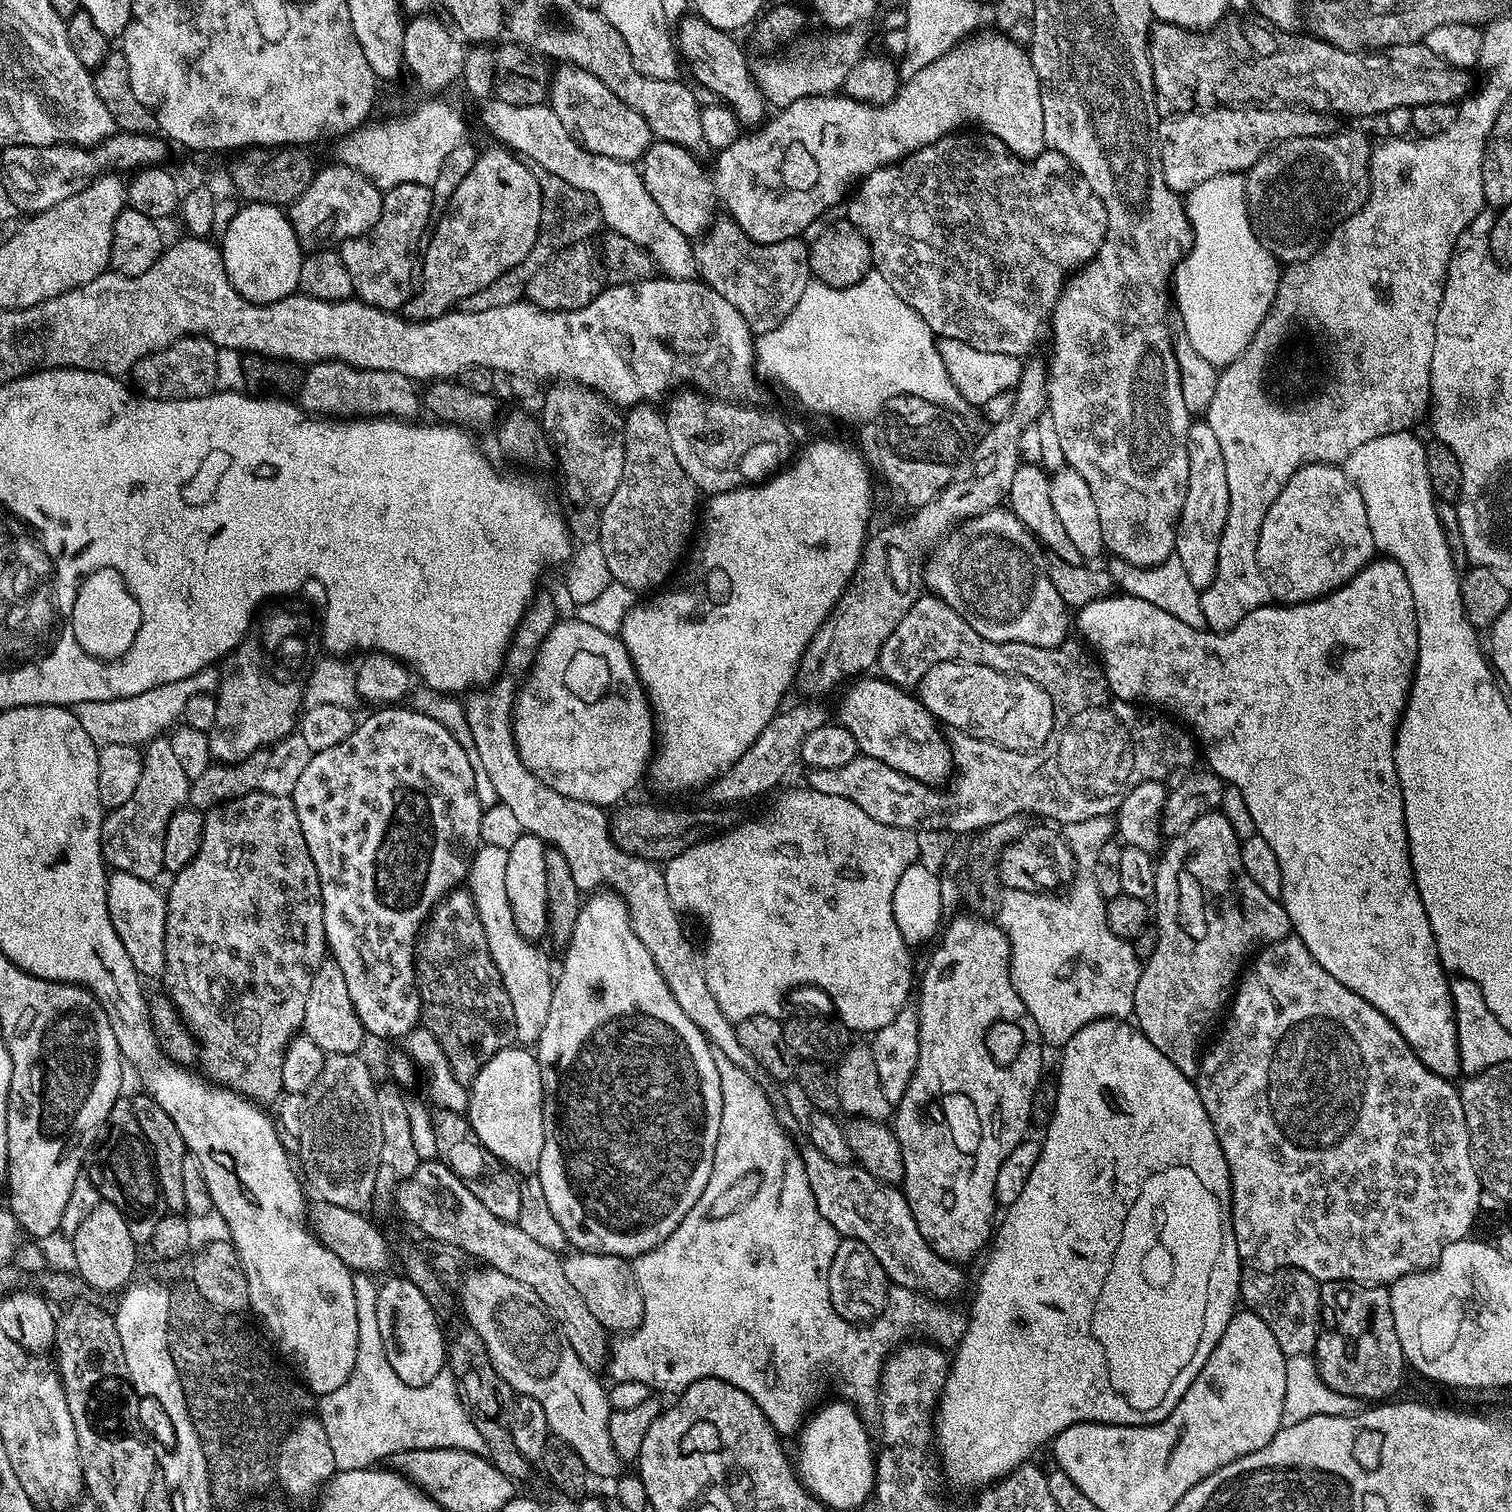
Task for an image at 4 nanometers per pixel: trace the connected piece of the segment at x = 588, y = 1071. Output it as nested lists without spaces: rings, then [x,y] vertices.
[[[604,890],[599,894],[589,895],[581,903],[576,925],[572,935],[567,937],[566,944],[568,953],[564,956],[564,969],[560,976],[558,972],[552,985],[550,1015],[546,1018],[546,1026],[542,1026],[540,1039],[534,1045],[544,1087],[544,1141],[538,1169],[542,1194],[546,1198],[546,1206],[550,1206],[550,1214],[554,1214],[558,1226],[562,1226],[565,1241],[569,1245],[573,1244],[573,1249],[594,1255],[635,1258],[651,1248],[657,1248],[667,1236],[674,1234],[682,1218],[690,1214],[694,1202],[702,1198],[706,1182],[710,1182],[714,1166],[714,1146],[718,1146],[718,1126],[722,1122],[722,1086],[716,1056],[708,1037],[700,1032],[698,1026],[678,1006],[670,987],[663,981],[654,958],[634,934],[628,921],[627,906],[615,892]]]

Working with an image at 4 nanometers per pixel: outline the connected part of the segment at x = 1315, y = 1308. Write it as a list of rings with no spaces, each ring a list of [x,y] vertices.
[[[1281,1266],[1271,1270],[1248,1270],[1240,1278],[1240,1300],[1274,1334],[1285,1357],[1306,1356],[1315,1353],[1316,1340],[1322,1331],[1320,1284],[1301,1268]]]

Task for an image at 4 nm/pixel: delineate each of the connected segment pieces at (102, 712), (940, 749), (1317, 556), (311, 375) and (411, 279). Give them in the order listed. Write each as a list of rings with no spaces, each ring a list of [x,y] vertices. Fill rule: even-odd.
[[[159,684],[156,688],[146,690],[137,696],[118,698],[117,700],[94,700],[75,705],[74,711],[82,730],[98,746],[106,744],[134,744],[147,746],[149,742],[161,735],[163,728],[169,729],[181,719],[186,691],[185,685]],[[176,720],[176,721],[175,721]]]
[[[883,678],[868,679],[861,679],[851,685],[853,688],[852,693],[848,696],[848,709],[845,710],[844,717],[842,717],[843,723],[856,740],[857,749],[863,755],[869,756],[871,760],[877,760],[885,769],[901,772],[929,786],[943,785],[940,783],[952,772],[952,752],[948,749],[943,734],[939,732],[941,729],[932,713],[920,703],[913,693],[912,696],[908,693],[911,691]]]
[[[1307,464],[1296,471],[1290,482],[1286,482],[1274,506],[1266,510],[1262,534],[1258,534],[1258,566],[1266,578],[1268,594],[1273,601],[1291,606],[1328,597],[1343,584],[1351,582],[1361,568],[1372,563],[1377,555],[1362,494],[1356,488],[1353,477],[1348,477],[1344,470],[1334,464]]]
[[[320,360],[305,371],[304,381],[298,393],[298,404],[303,411],[320,418],[399,418],[408,422],[422,408],[422,400],[416,397],[417,385],[409,378],[390,370],[356,368],[353,364],[343,364],[341,360]]]
[[[406,182],[387,189],[383,193],[383,198],[382,210],[375,226],[366,234],[343,241],[338,251],[346,266],[346,274],[350,274],[353,293],[372,308],[381,308],[383,312],[396,312],[411,299],[414,285],[418,280],[418,253],[421,251],[422,241],[434,220],[432,189],[426,184]]]

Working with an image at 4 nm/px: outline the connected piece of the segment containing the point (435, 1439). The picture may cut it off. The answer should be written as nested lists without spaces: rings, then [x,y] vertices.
[[[354,1364],[356,1369],[356,1376],[346,1378],[346,1382],[342,1382],[342,1386],[338,1386],[336,1390],[325,1392],[319,1398],[318,1415],[322,1422],[322,1426],[326,1430],[326,1442],[330,1442],[330,1454],[334,1454],[334,1462],[336,1463],[339,1471],[345,1472],[346,1470],[358,1470],[359,1468],[372,1468],[379,1462],[387,1461],[389,1456],[405,1452],[406,1450],[430,1450],[435,1448],[437,1450],[455,1450],[458,1452],[470,1452],[474,1456],[484,1456],[488,1451],[486,1442],[482,1438],[482,1434],[478,1434],[478,1430],[474,1426],[471,1416],[464,1408],[464,1403],[460,1401],[460,1395],[456,1389],[456,1380],[453,1378],[451,1371],[445,1370],[439,1372],[428,1384],[422,1386],[410,1386],[406,1382],[402,1382],[402,1378],[395,1376],[360,1376],[360,1364]]]

